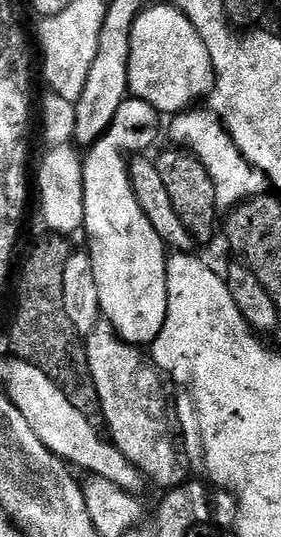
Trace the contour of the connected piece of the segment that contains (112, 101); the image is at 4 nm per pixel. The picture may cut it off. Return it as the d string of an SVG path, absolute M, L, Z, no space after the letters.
M106 29L99 41L99 53L91 67L90 76L85 88L77 96L75 109L76 125L74 139L83 139L87 145L93 145L106 134L114 124L120 105L128 98L130 86L130 48L132 35L127 31L111 31Z

